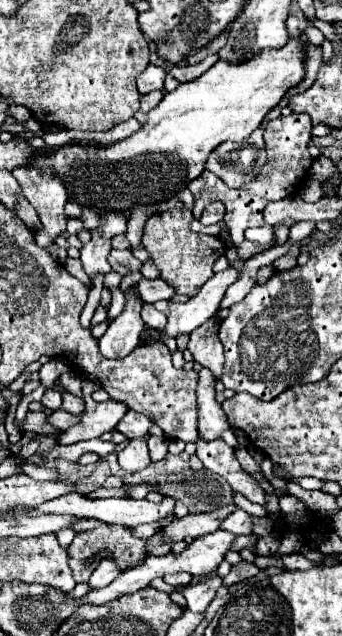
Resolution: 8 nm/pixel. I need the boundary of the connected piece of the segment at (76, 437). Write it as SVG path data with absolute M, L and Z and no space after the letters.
M92 376L83 378L82 392L85 396L85 412L81 416L81 422L71 426L69 430L61 432L57 438L57 444L75 444L91 438L99 438L105 432L111 432L117 422L125 416L129 410L127 404L107 400L107 402L95 402L92 393L100 389L101 383Z

